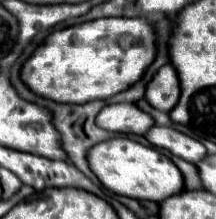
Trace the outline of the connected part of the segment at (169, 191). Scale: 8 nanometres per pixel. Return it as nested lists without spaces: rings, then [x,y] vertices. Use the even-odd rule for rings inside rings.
[[[126,137],[108,139],[92,147],[92,151],[88,151],[88,167],[92,167],[92,173],[98,177],[98,181],[116,195],[160,203],[166,197],[184,189],[182,173],[168,157],[160,155],[152,147],[144,147]]]

